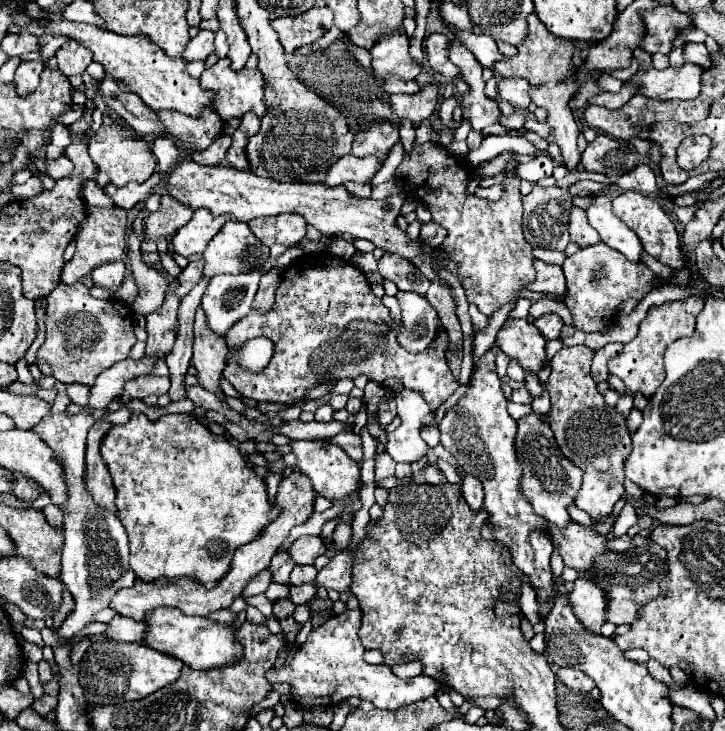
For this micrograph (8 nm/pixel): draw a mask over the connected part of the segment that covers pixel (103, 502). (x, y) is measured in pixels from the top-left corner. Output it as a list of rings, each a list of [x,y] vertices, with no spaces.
[[[102,419],[96,420],[87,435],[86,455],[85,455],[85,483],[87,491],[103,507],[105,511],[117,515],[115,507],[115,487],[111,481],[111,475],[107,471],[107,465],[103,465],[99,445],[103,435],[109,431],[112,424]]]

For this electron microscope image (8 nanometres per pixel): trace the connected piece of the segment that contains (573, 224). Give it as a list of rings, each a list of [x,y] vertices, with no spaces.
[[[573,207],[569,213],[569,233],[571,233],[571,241],[579,247],[589,247],[589,245],[601,243],[599,233],[587,223],[587,215],[579,207]]]

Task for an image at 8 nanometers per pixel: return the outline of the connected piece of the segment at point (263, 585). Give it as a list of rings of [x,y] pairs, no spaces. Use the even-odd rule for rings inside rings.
[[[265,569],[259,575],[255,575],[255,579],[251,579],[251,583],[247,583],[247,587],[243,589],[243,597],[249,599],[249,597],[265,593],[265,589],[269,587],[269,583],[271,583],[271,571]]]

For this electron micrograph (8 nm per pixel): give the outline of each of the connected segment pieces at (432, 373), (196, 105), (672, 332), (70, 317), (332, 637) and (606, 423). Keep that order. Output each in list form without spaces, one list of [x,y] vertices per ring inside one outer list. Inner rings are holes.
[[[343,259],[327,261],[321,267],[313,267],[313,271],[283,273],[275,293],[275,307],[271,311],[251,309],[249,315],[235,323],[227,333],[225,341],[230,355],[223,377],[243,397],[283,405],[301,401],[309,389],[333,379],[353,379],[361,374],[377,383],[399,379],[405,389],[423,395],[435,411],[459,387],[447,363],[449,337],[445,327],[439,325],[435,343],[423,353],[411,353],[399,347],[397,337],[401,323],[395,323],[383,301],[373,295],[361,269],[351,265],[349,273],[351,275],[347,275]],[[245,337],[269,337],[273,341],[275,353],[267,369],[251,373],[238,363],[236,354],[243,347]]]
[[[61,19],[57,23],[49,21],[47,33],[67,35],[83,43],[89,51],[93,51],[93,61],[99,61],[107,73],[121,81],[129,91],[137,93],[153,111],[173,109],[185,115],[197,115],[201,107],[211,105],[213,93],[201,89],[199,79],[187,75],[185,61],[171,59],[145,35],[117,35],[113,31],[105,31],[87,23],[73,23],[67,19]]]
[[[689,297],[683,301],[665,301],[663,305],[649,307],[647,317],[639,325],[637,337],[625,345],[619,357],[609,361],[609,373],[623,379],[631,393],[643,393],[645,397],[651,397],[665,379],[663,367],[665,349],[679,337],[689,337],[695,331],[695,319],[703,309],[703,301],[705,301],[703,297]]]
[[[59,283],[53,293],[47,295],[47,337],[37,351],[37,361],[45,359],[53,367],[53,377],[63,383],[95,383],[99,371],[107,371],[113,363],[127,359],[135,345],[133,321],[129,307],[109,299],[101,301],[89,295],[85,283]]]
[[[347,609],[341,615],[333,615],[323,627],[311,631],[311,639],[307,639],[303,649],[293,655],[293,665],[283,665],[279,671],[269,671],[267,679],[271,683],[289,683],[293,699],[305,707],[335,705],[349,697],[359,697],[371,701],[379,709],[397,709],[435,695],[439,683],[427,675],[401,679],[387,665],[365,663],[365,647],[357,635],[359,627],[361,611]]]
[[[577,345],[563,347],[551,359],[551,377],[547,381],[551,397],[551,429],[565,457],[575,465],[583,467],[583,487],[575,495],[575,505],[587,511],[593,519],[611,515],[613,505],[623,497],[623,461],[631,453],[631,435],[621,417],[613,407],[605,405],[603,395],[597,391],[591,379],[589,367],[595,351]]]

